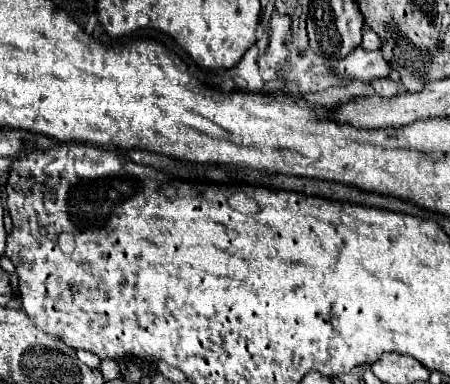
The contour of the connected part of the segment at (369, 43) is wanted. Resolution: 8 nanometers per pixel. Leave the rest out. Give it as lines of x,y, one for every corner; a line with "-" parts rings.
365,28
365,30
363,30
363,44
361,44
361,46
363,46
365,50
379,50
379,44
381,44
381,42
379,42
379,36
377,36
371,28

